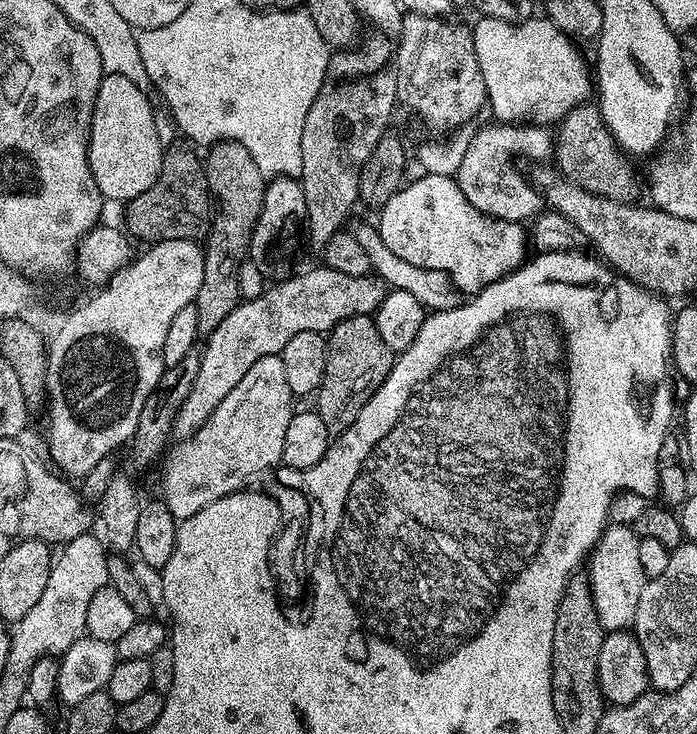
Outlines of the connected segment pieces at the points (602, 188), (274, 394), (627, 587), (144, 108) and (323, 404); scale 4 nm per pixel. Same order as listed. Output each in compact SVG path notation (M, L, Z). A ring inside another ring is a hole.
M595 103L579 104L561 117L554 132L554 160L555 156L554 164L560 175L574 182L574 186L582 186L582 190L611 200L632 202L637 199L636 176L628 165L629 157L616 145Z
M267 356L246 374L242 374L242 382L218 402L218 406L210 414L206 423L197 428L191 436L181 439L176 449L167 453L164 464L164 493L162 499L164 505L172 511L177 521L190 518L196 513L197 508L210 506L212 500L226 498L231 492L241 491L244 484L251 476L259 472L275 469L282 461L282 446L286 442L286 426L290 426L290 418L294 414L294 397L290 386L286 382L286 369L283 368L279 356Z
M609 523L587 561L586 575L588 585L592 588L594 610L605 633L631 629L638 598L642 598L642 590L646 583L638 555L640 539L635 527Z
M107 73L100 81L92 110L88 139L88 166L103 199L127 203L145 193L163 168L161 146L154 122L151 99L125 75Z
M351 316L327 333L326 366L320 387L314 393L314 411L326 422L330 434L344 432L354 422L354 418L366 406L366 402L382 386L390 374L394 354L378 335L376 321L372 316Z

